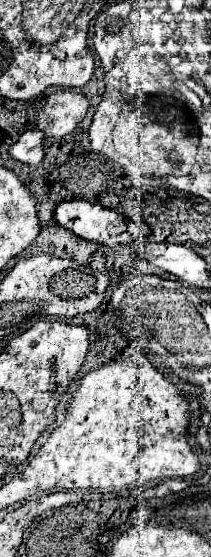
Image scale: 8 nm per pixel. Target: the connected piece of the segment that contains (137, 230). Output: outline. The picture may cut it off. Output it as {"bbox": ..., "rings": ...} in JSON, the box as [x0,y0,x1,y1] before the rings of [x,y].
{"bbox":[53,201,149,247],"rings":[[[61,201],[61,203],[57,203],[55,209],[53,209],[53,221],[59,227],[69,229],[71,233],[75,233],[81,239],[103,243],[103,245],[109,245],[109,247],[125,245],[129,241],[145,239],[149,235],[147,225],[133,223],[131,219],[125,219],[125,217],[121,217],[119,213],[115,213],[111,209],[105,209],[101,205],[93,205],[93,203],[87,203],[87,201]]]}

